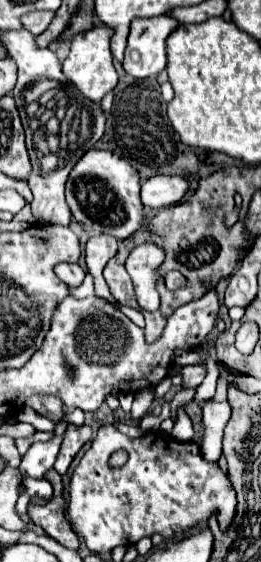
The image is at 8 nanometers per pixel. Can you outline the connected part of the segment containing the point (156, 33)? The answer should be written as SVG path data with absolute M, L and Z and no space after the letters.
M170 16L134 20L124 56L124 70L134 78L152 78L166 68L166 38L178 26Z

